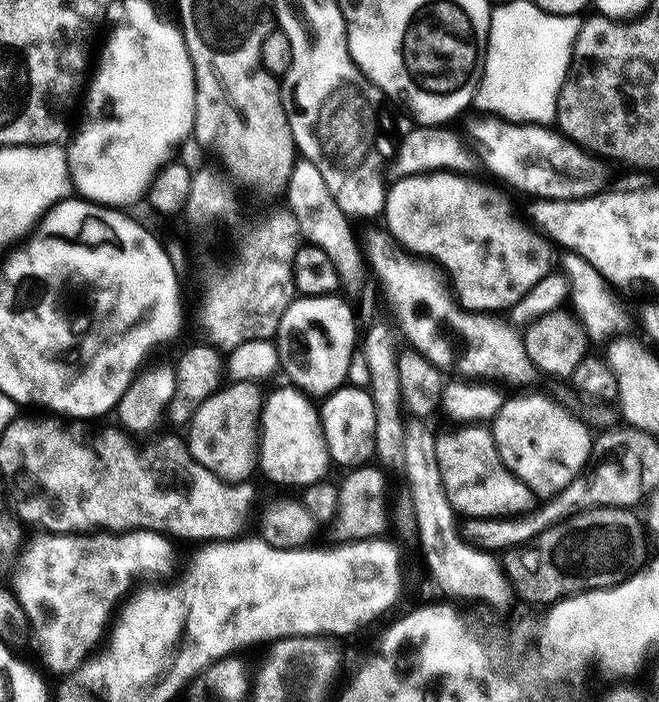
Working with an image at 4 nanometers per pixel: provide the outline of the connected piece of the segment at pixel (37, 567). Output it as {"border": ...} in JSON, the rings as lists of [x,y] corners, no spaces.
{"border":[[[131,528],[128,532],[40,530],[35,534],[37,536],[32,541],[29,539],[15,557],[16,569],[12,572],[10,587],[28,616],[34,636],[36,632],[37,638],[40,639],[49,668],[56,672],[72,674],[97,651],[98,645],[105,639],[118,605],[133,591],[132,580],[138,579],[139,576],[152,576],[155,572],[160,575],[157,577],[167,577],[164,575],[172,568],[173,541],[163,532],[151,532],[141,528]]]}

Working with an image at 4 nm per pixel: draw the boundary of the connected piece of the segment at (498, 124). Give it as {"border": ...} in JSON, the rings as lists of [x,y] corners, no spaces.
{"border":[[[493,114],[476,115],[478,116],[469,115],[469,120],[464,124],[468,131],[467,139],[479,163],[481,160],[497,176],[497,181],[505,180],[500,182],[509,189],[517,188],[518,191],[525,192],[528,198],[542,200],[584,200],[587,196],[605,191],[608,168],[604,164],[607,163],[555,127],[518,124],[514,120],[505,120]]]}

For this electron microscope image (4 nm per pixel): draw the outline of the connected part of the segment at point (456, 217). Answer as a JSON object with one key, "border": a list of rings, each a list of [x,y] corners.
{"border":[[[423,172],[417,176],[392,180],[384,198],[382,220],[385,220],[386,230],[402,248],[435,262],[443,269],[463,308],[470,312],[500,314],[503,308],[504,311],[511,310],[532,287],[553,271],[554,248],[543,232],[533,227],[523,215],[520,217],[516,213],[511,198],[507,196],[509,193],[503,187],[472,178],[458,172]]]}

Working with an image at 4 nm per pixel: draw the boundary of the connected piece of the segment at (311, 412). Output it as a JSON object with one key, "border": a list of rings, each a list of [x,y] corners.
{"border":[[[295,386],[269,391],[260,415],[259,471],[276,484],[319,484],[330,469],[330,457],[317,405]]]}

